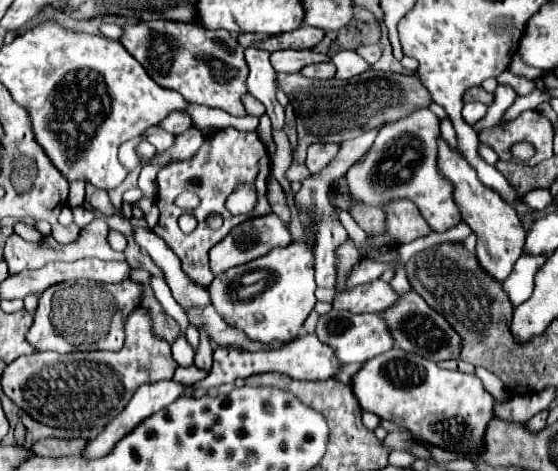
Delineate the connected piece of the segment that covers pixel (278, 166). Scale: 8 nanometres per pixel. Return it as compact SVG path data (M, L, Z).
M283 135L283 141L275 141L277 143L277 151L271 157L271 173L275 175L275 179L281 183L281 187L285 189L285 193L289 191L289 181L283 177L285 169L291 165L291 153L289 153L289 139Z

